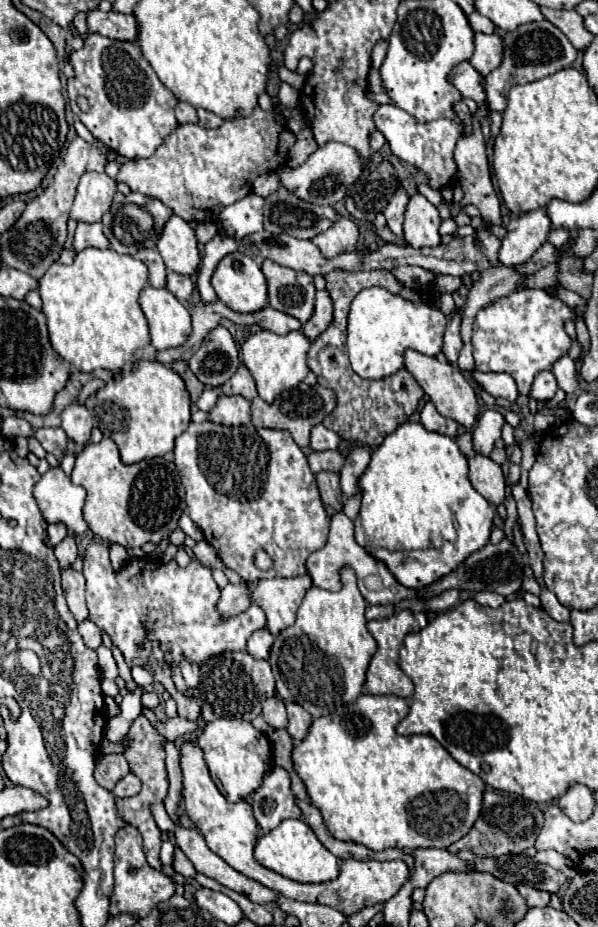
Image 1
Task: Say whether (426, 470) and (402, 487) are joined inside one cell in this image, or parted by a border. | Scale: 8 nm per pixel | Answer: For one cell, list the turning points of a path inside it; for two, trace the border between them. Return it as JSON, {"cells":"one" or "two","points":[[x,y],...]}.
{"cells":"one","points":[[414,480]]}

